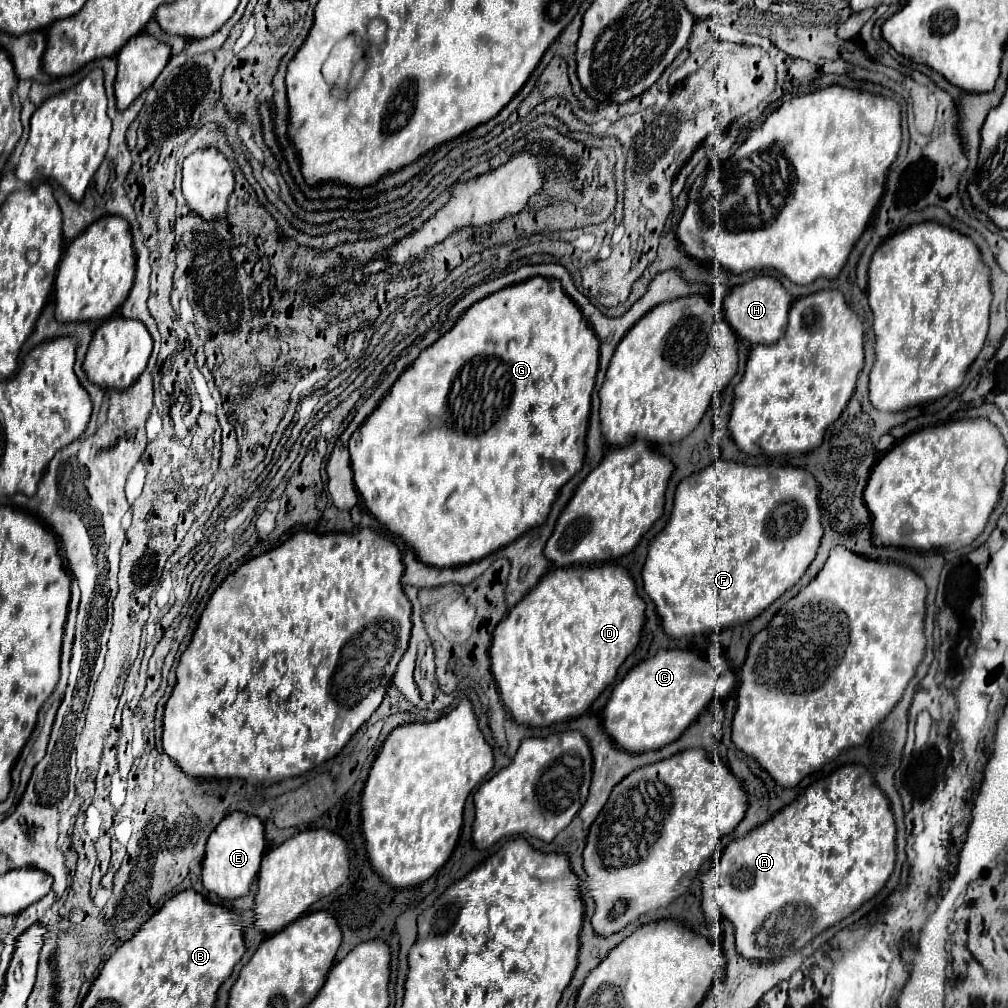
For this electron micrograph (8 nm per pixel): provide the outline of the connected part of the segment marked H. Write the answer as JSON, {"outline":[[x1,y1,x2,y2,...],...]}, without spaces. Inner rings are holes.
{"outline":[[759,275,731,291,731,295,725,299,725,319,741,339,753,345,757,343,769,345,781,339,781,335,785,335,789,307,791,295,783,289,783,285,771,275]]}

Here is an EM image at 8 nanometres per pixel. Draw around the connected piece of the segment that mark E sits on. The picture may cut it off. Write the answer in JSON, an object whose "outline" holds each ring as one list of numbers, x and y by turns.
{"outline":[[241,811,229,813,211,833,203,859,203,887,223,899,239,899,249,893,265,853,265,827,259,817]]}

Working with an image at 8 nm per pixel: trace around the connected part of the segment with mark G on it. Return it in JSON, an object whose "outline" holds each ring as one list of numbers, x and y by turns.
{"outline":[[533,277,529,281,509,285,475,305,471,305,459,321,447,331,437,343,425,349,415,363,395,381,389,393,381,399,377,411,369,415,369,419,359,427,349,439,351,467,355,487,365,503,365,507,395,535,403,537,407,545,411,545,423,563,433,567,457,567,465,563,479,561,497,549,513,543,527,529,545,523,551,505,561,491,561,487,581,469,585,455,585,435,589,425,591,411,591,391,595,385,599,365,599,343,597,335,589,323,585,323,581,309,563,293,563,287,557,279]]}

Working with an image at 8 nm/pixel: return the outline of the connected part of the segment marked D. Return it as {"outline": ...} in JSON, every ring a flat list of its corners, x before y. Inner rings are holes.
{"outline":[[605,563,605,565,575,565,575,567,561,567,561,569,553,569,549,571,509,613,507,617,497,625,495,635,493,635,493,645,489,649,491,655,491,671,495,673,497,679,497,687,501,693,501,701,507,707,507,711,513,715,513,719,517,719,517,723,529,725,529,727,547,727,553,723,561,723,567,719,573,719,577,715,583,715,591,703,605,691,605,687,615,679,617,669,621,667,621,663,635,651,639,639,641,639,641,629,645,625,645,603,643,599,637,595,635,583,629,575,629,571,625,567,617,567,613,563]]}

